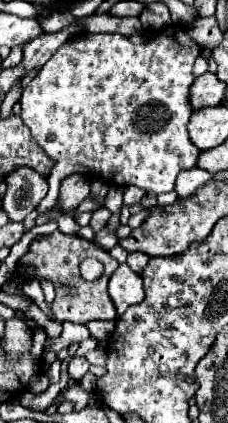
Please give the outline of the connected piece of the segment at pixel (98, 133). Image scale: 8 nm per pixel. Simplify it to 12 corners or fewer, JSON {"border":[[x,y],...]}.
{"border":[[180,26],[80,34],[22,92],[60,180],[172,192],[200,150]]}

